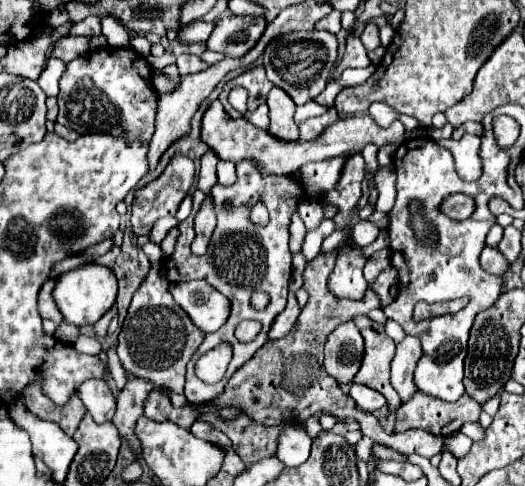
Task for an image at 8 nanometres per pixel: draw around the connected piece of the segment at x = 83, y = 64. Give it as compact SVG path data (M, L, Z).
M103 47L89 51L71 63L65 65L65 73L59 79L59 117L57 123L77 131L79 135L85 133L109 133L115 137L125 135L129 143L141 141L141 145L147 145L151 141L151 135L155 131L155 115L157 115L157 93L153 89L153 75L151 65L143 55L139 55L131 47Z

